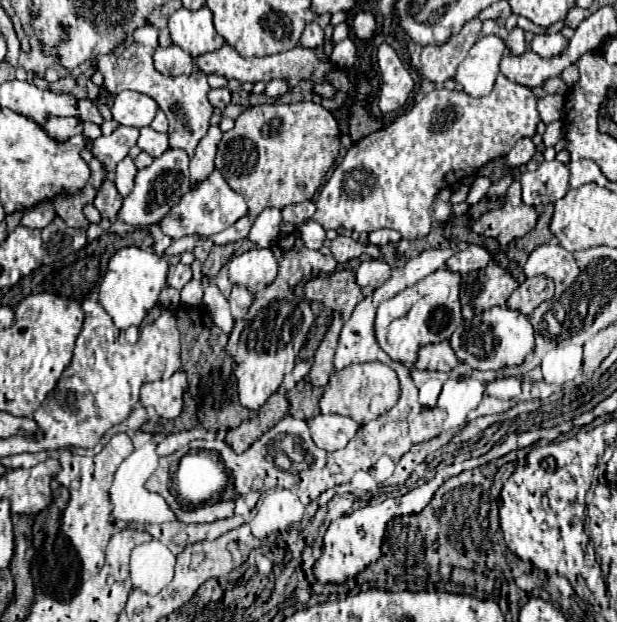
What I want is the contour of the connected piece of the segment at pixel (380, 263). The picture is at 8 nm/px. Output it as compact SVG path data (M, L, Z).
M370 260L362 262L356 270L356 284L360 288L370 286L370 290L380 288L390 278L390 266L384 260Z

